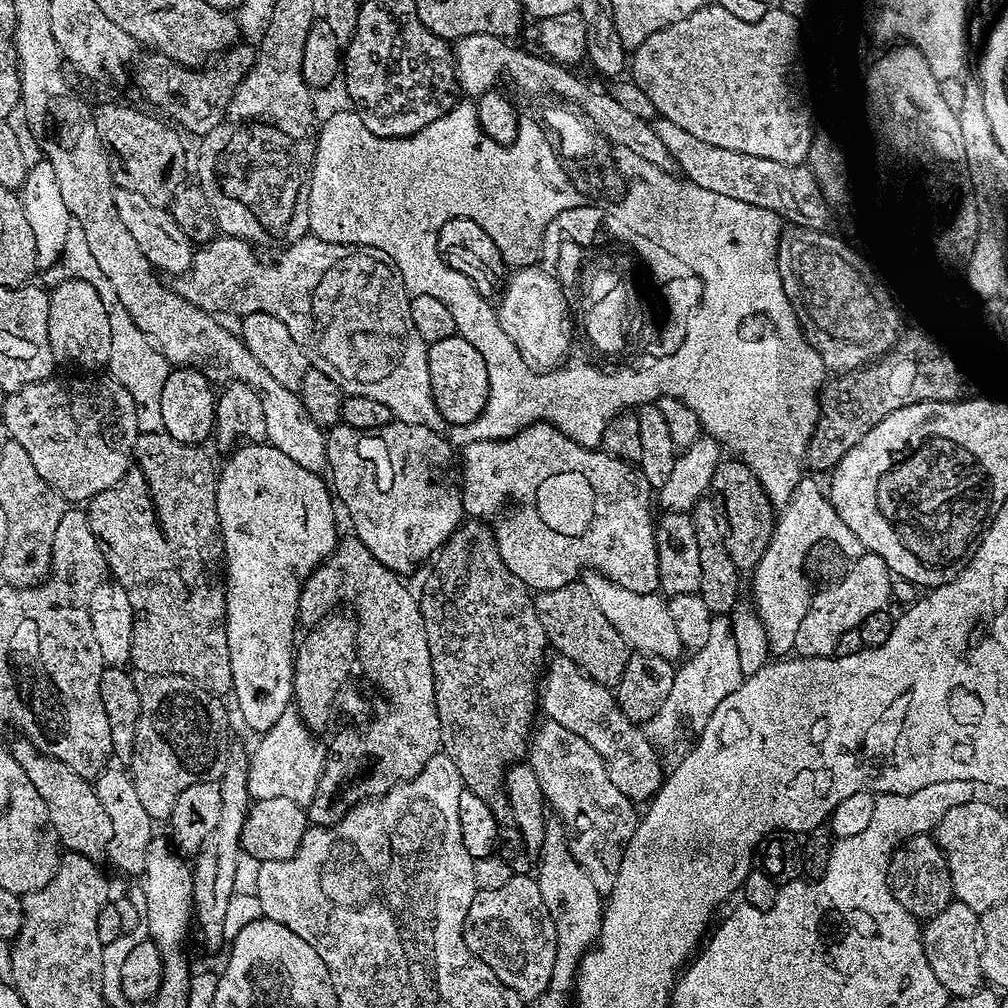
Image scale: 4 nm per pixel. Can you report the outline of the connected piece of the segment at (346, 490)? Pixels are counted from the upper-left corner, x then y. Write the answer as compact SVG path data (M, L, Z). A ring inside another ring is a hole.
M343 422L337 424L335 428L327 429L327 471L329 473L332 472L332 480L330 476L331 491L334 493L335 499L342 505L342 508L342 503L344 503L344 508L348 511L349 518L352 519L351 531L364 543L366 550L370 550L370 554L374 554L374 558L378 558L378 562L388 568L389 572L405 574L404 572L414 571L423 560L429 559L428 561L431 561L466 519L462 488L458 483L457 477L456 480L452 477L452 451L454 451L454 448L445 437L444 441L443 438L439 436L440 434L441 433L435 429L422 428L420 426L414 426L413 424L402 424L399 422L394 422L390 426L386 426L380 432L354 430L350 426L346 426Z

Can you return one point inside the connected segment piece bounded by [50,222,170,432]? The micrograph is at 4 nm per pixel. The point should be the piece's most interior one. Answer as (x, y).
(136, 364)

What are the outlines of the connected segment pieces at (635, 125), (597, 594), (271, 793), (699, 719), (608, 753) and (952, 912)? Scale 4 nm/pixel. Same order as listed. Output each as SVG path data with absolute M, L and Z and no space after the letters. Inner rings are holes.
M472 34L455 41L454 55L458 88L463 95L464 92L468 95L465 97L479 98L485 95L495 76L505 72L511 73L516 84L528 89L528 92L560 92L561 95L568 96L569 99L580 100L581 103L585 103L585 107L591 113L593 120L600 124L600 127L603 128L604 132L607 132L612 140L617 140L619 145L625 145L627 149L634 150L634 153L638 154L639 157L644 158L646 162L653 163L654 166L661 168L664 172L671 173L673 171L674 165L670 154L667 153L666 146L662 146L655 127L647 120L634 118L634 114L630 114L630 110L626 110L626 106L621 106L612 97L611 91L599 92L598 89L591 88L586 81L579 80L571 72L573 70L571 67L557 63L542 54L531 56L530 53L523 52L520 48L512 49L508 44L511 43L507 39L488 34Z
M599 574L585 575L582 582L590 590L590 598L594 598L594 602L598 602L598 610L602 610L602 614L606 614L610 626L614 626L614 630L618 630L618 634L622 634L629 649L646 656L657 656L673 662L681 659L685 649L678 638L674 618L670 618L668 600L663 595L656 592L638 594L634 590L626 590L622 586L612 584Z
M294 706L284 711L282 718L270 726L270 730L259 737L260 740L250 752L248 761L248 785L253 801L266 798L290 798L290 802L307 806L318 790L324 773L325 749L320 749L317 737L302 722L300 711Z
M715 615L710 624L710 637L709 641L706 642L706 645L695 649L695 652L691 655L692 658L687 658L677 667L675 678L674 678L674 685L673 690L675 688L684 688L684 692L680 692L680 696L688 696L688 692L692 692L692 700L688 700L688 704L692 704L692 722L696 724L703 723L704 721L708 720L709 716L713 714L714 711L718 708L719 704L722 703L725 698L728 698L730 694L734 692L734 690L738 690L738 686L743 684L745 679L744 675L742 674L742 668L739 665L739 655L738 655L738 644L734 641L734 634L732 630L731 619L727 615Z
M556 654L547 661L546 671L538 685L538 704L548 720L566 726L566 730L586 738L602 758L610 782L633 802L651 801L663 784L666 768L660 765L660 756L651 742L644 737L645 729L633 724L622 714L616 693L609 685L594 682L570 658Z
M953 899L946 910L942 910L942 914L934 914L923 921L920 941L926 950L926 962L930 962L930 970L934 970L938 982L942 982L949 997L972 996L981 991L985 983L984 972L980 969L984 949L984 942L980 939L980 917L981 913Z

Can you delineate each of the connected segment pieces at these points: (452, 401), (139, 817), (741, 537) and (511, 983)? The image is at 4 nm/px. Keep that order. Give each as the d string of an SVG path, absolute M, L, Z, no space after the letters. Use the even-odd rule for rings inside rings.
M461 336L442 338L442 342L434 342L428 345L428 365L430 366L430 386L434 394L434 402L440 411L440 419L445 425L473 424L482 414L488 401L488 387L490 378L486 376L486 362L482 362L482 354L466 342Z
M109 766L95 777L94 787L98 794L98 802L102 802L103 809L110 817L110 830L112 837L108 843L106 859L113 864L120 872L125 872L128 876L139 877L143 873L148 861L148 847L154 838L154 821L150 814L142 806L138 799L138 790L134 790L134 782L127 771L124 772L115 766Z
M738 458L721 459L719 466L714 470L710 492L719 512L726 518L726 549L730 552L731 561L741 573L751 573L760 564L760 559L766 554L772 536L776 532L777 509L770 502L762 482L758 482L754 470L750 470L750 466L746 466Z
M513 874L510 882L506 882L506 886L501 886L498 890L477 891L466 914L464 941L472 955L482 958L482 962L486 962L486 966L490 966L490 970L498 974L507 988L518 993L521 1000L534 1002L550 986L556 957L556 931L546 910L546 902L542 902L542 890L538 890L538 882L531 875Z

